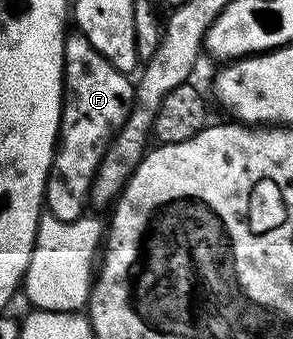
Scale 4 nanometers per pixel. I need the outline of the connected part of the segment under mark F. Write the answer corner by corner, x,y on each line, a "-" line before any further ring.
69,34
64,40
64,104
60,110
60,134
48,184
44,186
46,211
62,222
73,222
85,214
98,165
132,108
134,83
118,70
85,35

